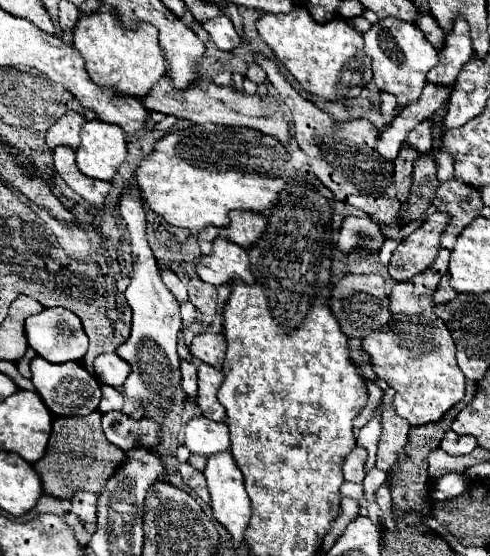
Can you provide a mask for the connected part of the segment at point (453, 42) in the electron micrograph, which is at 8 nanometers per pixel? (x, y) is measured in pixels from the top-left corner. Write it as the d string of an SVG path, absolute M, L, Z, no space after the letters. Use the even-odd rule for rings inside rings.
M454 17L452 31L444 35L444 47L438 51L438 67L428 71L428 81L444 87L454 87L460 69L474 55L470 27L464 17Z

